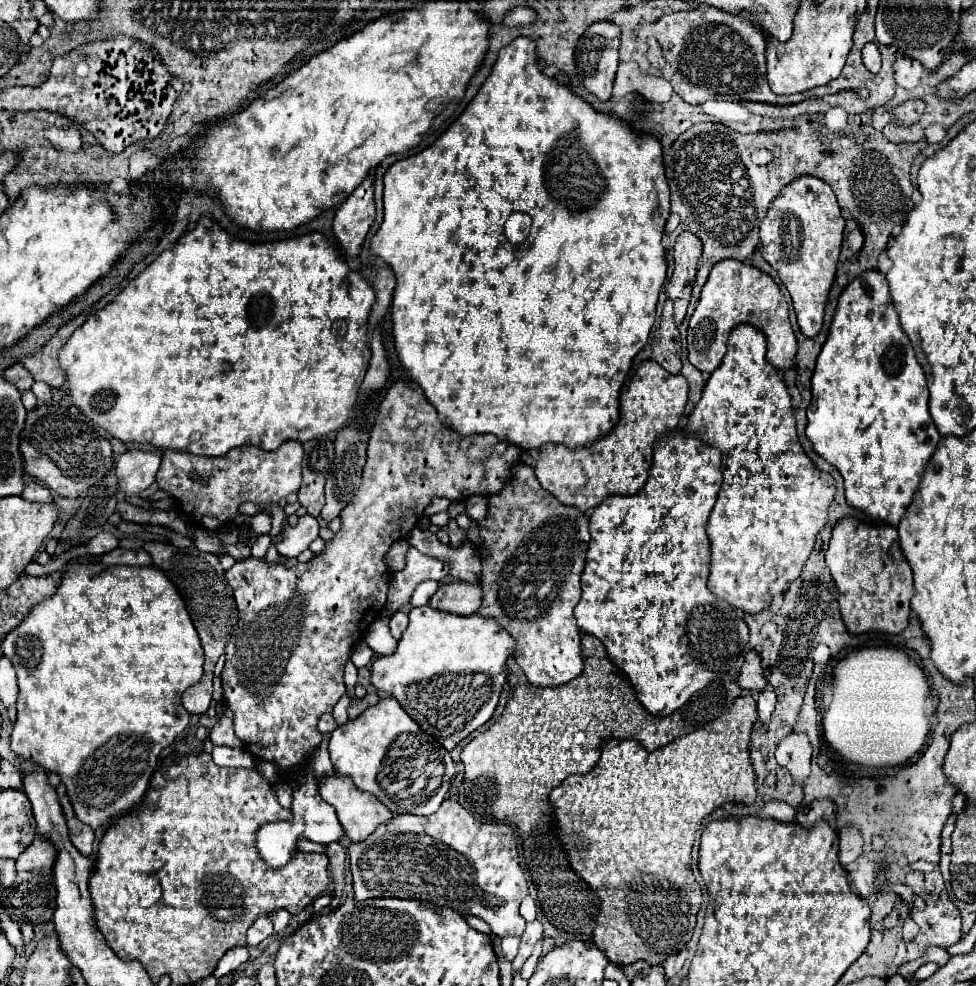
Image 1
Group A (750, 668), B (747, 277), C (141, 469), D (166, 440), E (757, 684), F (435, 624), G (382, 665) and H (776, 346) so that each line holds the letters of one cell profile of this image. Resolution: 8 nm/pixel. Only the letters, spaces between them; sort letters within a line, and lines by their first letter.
A E
B H
C
D
F G

